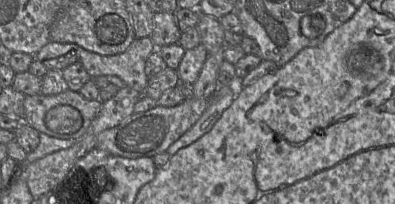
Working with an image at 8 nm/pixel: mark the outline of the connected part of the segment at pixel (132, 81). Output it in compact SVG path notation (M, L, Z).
M151 37L135 38L126 51L111 56L81 48L79 61L91 77L117 76L127 86L144 94L148 84L146 61L156 49Z

